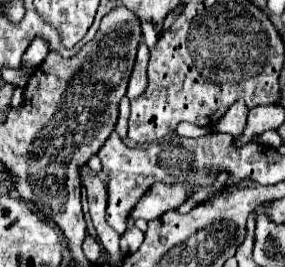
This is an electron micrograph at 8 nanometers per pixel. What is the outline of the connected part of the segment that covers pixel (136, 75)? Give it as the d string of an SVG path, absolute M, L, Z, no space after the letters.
M142 42L142 44L138 46L136 64L134 64L134 70L132 70L132 76L130 76L130 82L128 82L128 92L126 92L126 96L128 96L130 100L136 100L136 98L140 98L140 96L146 92L146 86L148 86L146 66L148 66L148 48L146 48L146 44Z

